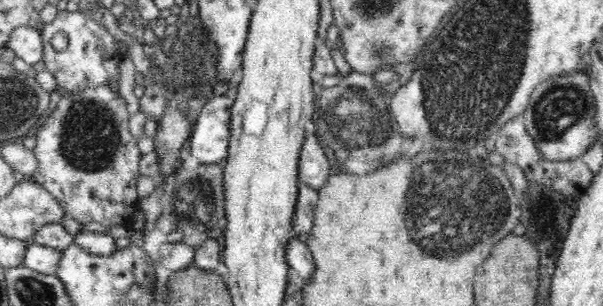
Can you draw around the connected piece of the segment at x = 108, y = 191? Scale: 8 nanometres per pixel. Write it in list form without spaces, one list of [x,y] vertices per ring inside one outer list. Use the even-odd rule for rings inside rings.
[[[108,86],[63,94],[58,106],[47,117],[39,129],[37,145],[33,150],[38,160],[38,173],[31,180],[45,187],[62,205],[65,213],[81,224],[101,223],[107,228],[132,226],[134,213],[139,209],[137,193],[138,178],[141,176],[139,161],[142,153],[129,129],[130,115],[126,101]]]

